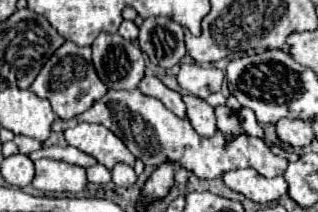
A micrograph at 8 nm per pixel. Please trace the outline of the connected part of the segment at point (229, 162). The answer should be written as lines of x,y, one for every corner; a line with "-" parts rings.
137,88
135,90
107,90
107,94
95,102
93,108
89,108
83,116
77,116
75,120
55,120
53,130
67,130
75,126
77,122
97,122
109,128
115,136
119,136
125,146
131,150
131,154
147,166
159,166
163,160
175,160
175,164
191,170
195,176
203,180
213,180
229,170
235,168
255,168
261,176
273,178
285,172
287,160
273,154
271,148
261,140
247,134
237,136
231,144
225,144
221,132
217,132
213,138
201,138
193,126
187,120
177,118
171,110
163,106
161,100
143,96

